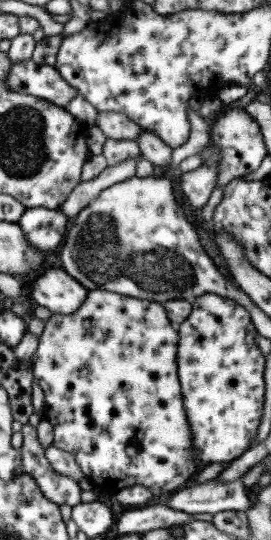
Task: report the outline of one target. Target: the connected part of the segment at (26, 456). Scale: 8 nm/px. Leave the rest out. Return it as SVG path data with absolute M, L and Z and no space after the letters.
M28 424L20 430L23 436L23 444L20 451L21 471L31 475L37 483L39 491L45 499L53 501L57 506L78 505L82 489L71 477L65 477L56 471L46 461L44 450L36 441L36 430Z

